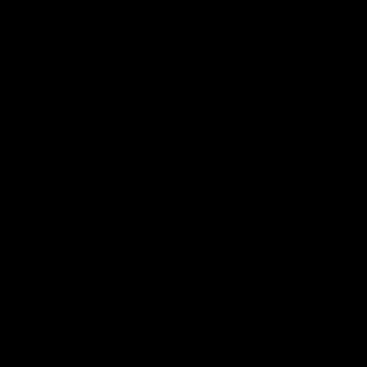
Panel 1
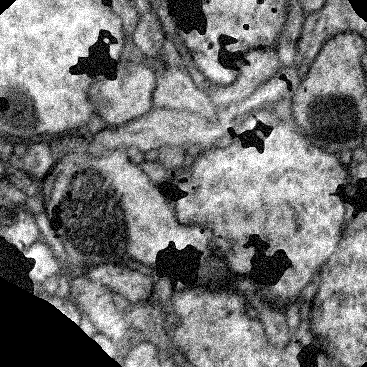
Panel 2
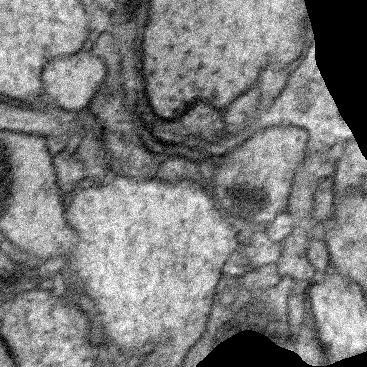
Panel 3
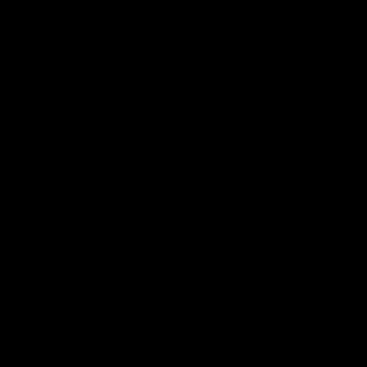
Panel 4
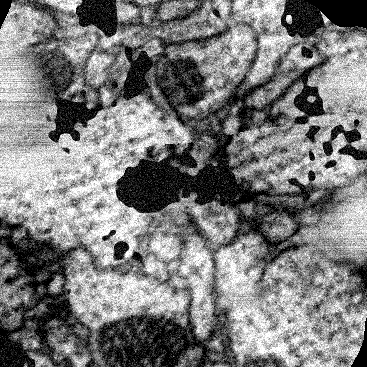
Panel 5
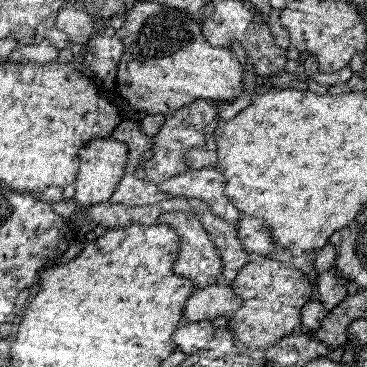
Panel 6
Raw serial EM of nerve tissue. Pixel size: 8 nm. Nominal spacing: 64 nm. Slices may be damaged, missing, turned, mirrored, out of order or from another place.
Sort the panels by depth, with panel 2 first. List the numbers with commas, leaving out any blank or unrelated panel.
2, 5, 3, 6

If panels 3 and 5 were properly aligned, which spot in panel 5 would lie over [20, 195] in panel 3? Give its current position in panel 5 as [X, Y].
[127, 313]

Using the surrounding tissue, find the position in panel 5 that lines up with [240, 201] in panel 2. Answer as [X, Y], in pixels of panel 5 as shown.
[95, 204]

